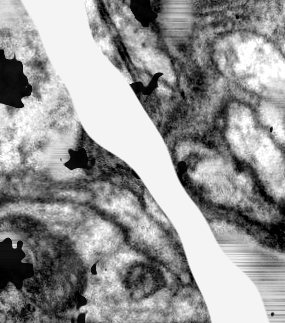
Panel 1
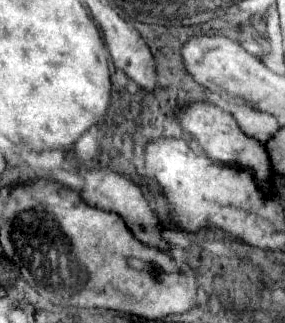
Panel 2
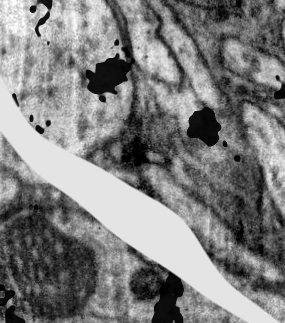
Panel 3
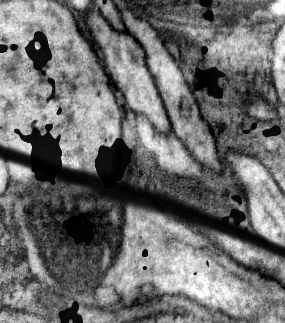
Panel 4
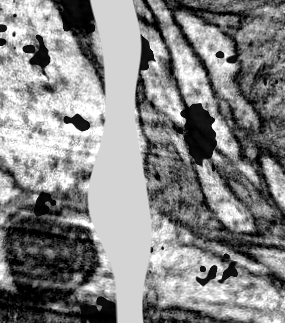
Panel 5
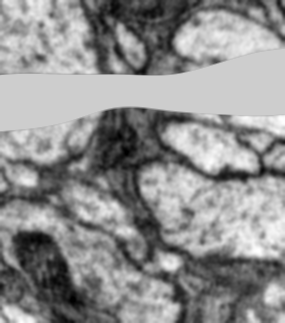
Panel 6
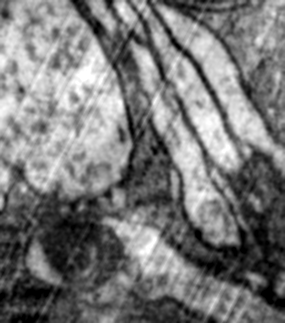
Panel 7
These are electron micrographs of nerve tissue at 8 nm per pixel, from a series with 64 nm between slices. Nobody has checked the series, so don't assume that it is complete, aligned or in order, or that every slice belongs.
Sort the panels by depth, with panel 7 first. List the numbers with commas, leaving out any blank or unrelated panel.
7, 5, 4, 3, 1, 2, 6

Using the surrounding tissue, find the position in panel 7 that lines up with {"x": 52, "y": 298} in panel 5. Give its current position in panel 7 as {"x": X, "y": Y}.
{"x": 81, "y": 296}

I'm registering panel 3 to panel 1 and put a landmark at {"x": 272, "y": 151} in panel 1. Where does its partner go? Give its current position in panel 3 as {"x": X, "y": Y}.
{"x": 280, "y": 136}

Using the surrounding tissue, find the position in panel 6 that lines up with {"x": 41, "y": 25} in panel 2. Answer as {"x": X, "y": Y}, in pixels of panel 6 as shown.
{"x": 40, "y": 16}

